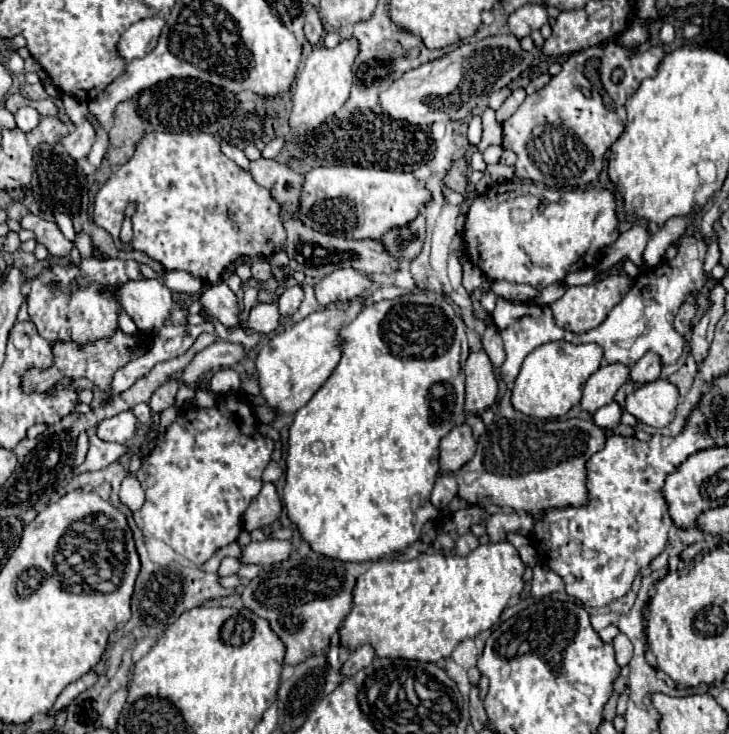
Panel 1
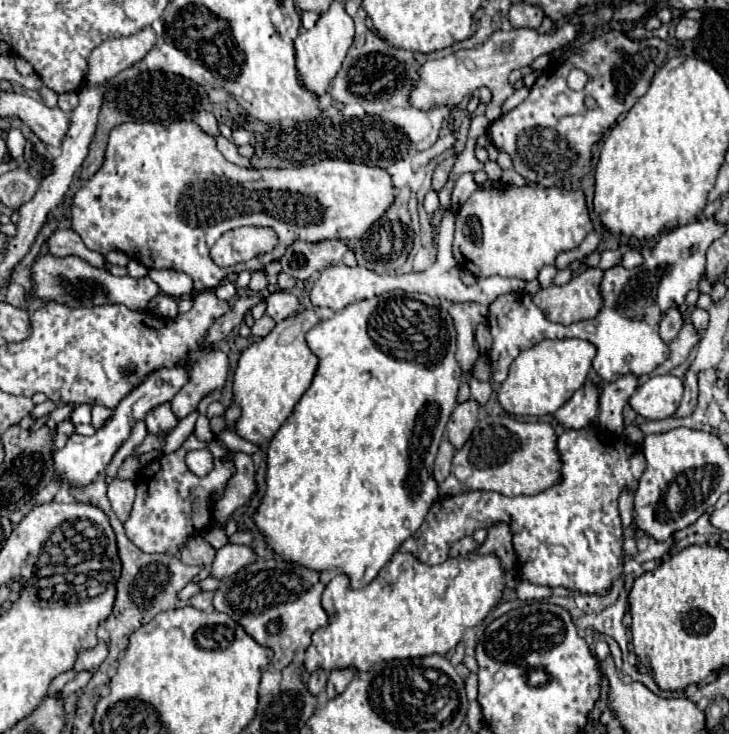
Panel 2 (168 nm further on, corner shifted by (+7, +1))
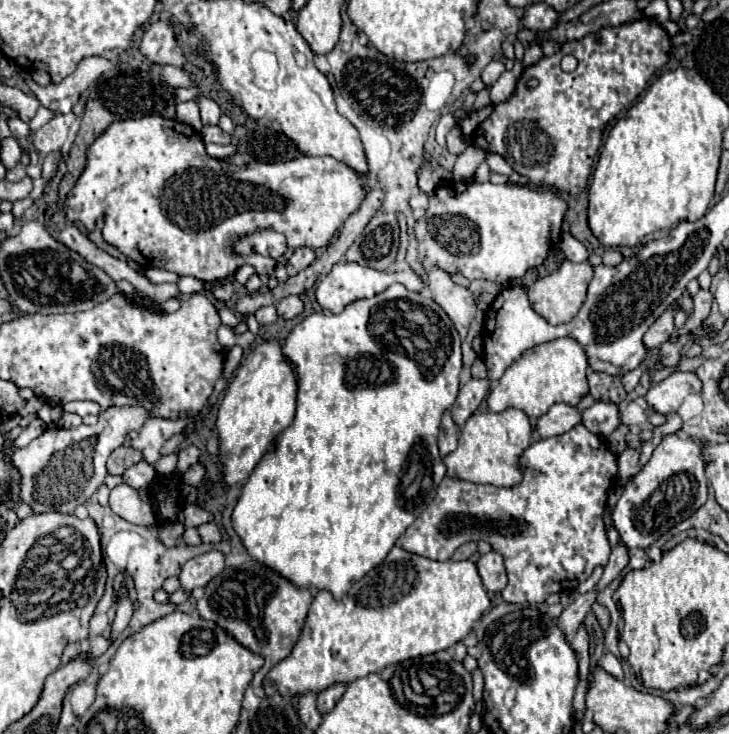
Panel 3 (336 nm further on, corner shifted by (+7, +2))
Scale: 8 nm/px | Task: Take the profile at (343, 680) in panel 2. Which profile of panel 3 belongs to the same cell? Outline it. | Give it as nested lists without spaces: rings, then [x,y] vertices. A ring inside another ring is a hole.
[[[333,684],[331,688],[327,688],[321,694],[317,694],[317,710],[323,716],[327,712],[331,712],[331,708],[337,704],[337,700],[343,696],[343,692],[345,692],[345,684]]]

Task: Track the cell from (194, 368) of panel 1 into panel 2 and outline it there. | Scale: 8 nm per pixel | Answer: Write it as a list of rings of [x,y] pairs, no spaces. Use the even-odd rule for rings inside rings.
[[[175,365],[173,369],[157,369],[157,371],[153,371],[147,377],[147,381],[143,381],[127,397],[123,397],[123,401],[115,407],[113,417],[101,429],[97,429],[97,433],[93,437],[73,435],[63,449],[53,453],[55,469],[57,469],[59,477],[65,483],[75,485],[75,487],[83,487],[83,485],[91,483],[109,465],[109,461],[113,459],[113,455],[119,449],[119,445],[129,437],[133,423],[139,421],[139,419],[145,419],[149,409],[171,401],[175,397],[175,393],[187,383],[187,377],[189,377],[187,373],[189,373],[187,365]]]

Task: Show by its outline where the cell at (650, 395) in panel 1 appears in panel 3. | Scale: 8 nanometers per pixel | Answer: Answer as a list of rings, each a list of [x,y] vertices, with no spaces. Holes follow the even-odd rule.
[[[673,372],[663,382],[649,388],[645,400],[659,414],[673,414],[691,392],[701,392],[701,380],[695,372]]]

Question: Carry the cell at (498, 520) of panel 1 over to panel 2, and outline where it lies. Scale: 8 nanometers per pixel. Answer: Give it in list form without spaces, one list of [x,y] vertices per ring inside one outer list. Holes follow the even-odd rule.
[[[495,523],[493,527],[487,529],[487,539],[485,543],[477,549],[477,553],[481,555],[489,555],[495,553],[501,557],[503,569],[511,569],[517,563],[515,551],[513,551],[513,543],[511,543],[511,529],[507,523]]]

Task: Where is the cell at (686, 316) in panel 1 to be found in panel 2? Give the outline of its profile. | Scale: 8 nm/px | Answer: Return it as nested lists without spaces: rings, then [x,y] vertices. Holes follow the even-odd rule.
[[[677,307],[669,309],[669,311],[663,315],[661,323],[659,323],[661,339],[669,343],[673,337],[677,337],[677,333],[679,333],[681,327],[683,327],[683,315],[681,315],[681,311],[679,311]]]

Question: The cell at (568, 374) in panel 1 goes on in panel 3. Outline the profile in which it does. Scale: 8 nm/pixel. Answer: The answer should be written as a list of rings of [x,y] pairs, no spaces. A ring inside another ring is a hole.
[[[557,338],[553,342],[527,350],[515,364],[511,364],[501,376],[501,380],[491,388],[487,396],[487,406],[491,412],[519,408],[529,416],[531,422],[535,422],[557,402],[577,406],[579,400],[589,392],[585,372],[587,356],[581,344],[573,338]]]

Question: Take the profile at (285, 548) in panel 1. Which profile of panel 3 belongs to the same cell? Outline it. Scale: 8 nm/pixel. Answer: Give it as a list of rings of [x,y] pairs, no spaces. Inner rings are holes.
[[[211,550],[211,552],[205,552],[201,556],[187,560],[187,564],[183,564],[179,572],[181,590],[189,594],[195,588],[203,588],[223,568],[225,568],[225,556],[219,550]]]

